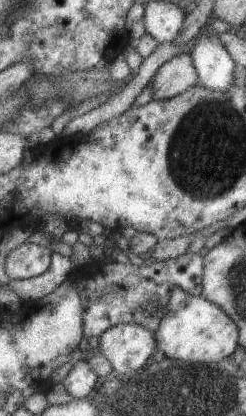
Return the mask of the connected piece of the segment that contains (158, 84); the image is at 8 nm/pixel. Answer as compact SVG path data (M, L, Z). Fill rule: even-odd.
M188 53L176 54L162 63L150 79L153 100L166 100L198 83L196 69Z

